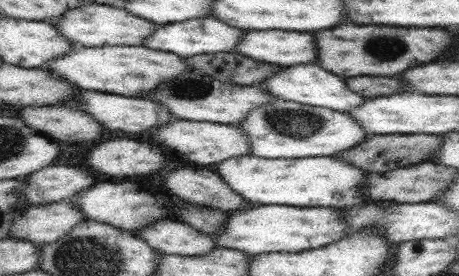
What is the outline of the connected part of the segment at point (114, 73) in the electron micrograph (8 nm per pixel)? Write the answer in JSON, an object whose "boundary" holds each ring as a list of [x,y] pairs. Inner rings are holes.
{"boundary":[[[74,46],[68,53],[50,59],[46,63],[46,71],[68,84],[80,88],[80,91],[112,93],[127,97],[140,97],[142,94],[156,89],[160,82],[174,79],[184,71],[190,71],[188,64],[172,52],[152,50],[144,46],[108,46],[80,47]]]}

